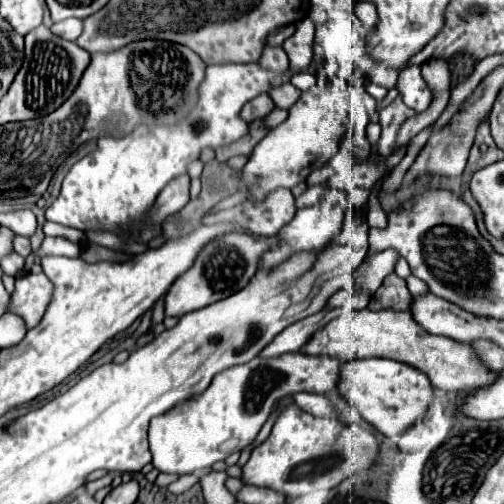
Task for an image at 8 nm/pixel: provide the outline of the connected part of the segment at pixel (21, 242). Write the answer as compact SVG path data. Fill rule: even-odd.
M15 235L13 237L13 249L21 255L21 257L27 257L31 253L31 243L27 237L21 237L21 235Z

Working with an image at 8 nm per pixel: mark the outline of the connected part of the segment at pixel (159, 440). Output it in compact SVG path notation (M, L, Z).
M285 353L275 359L255 357L249 363L221 371L201 395L151 421L149 447L153 453L153 467L161 473L187 475L227 459L255 439L277 399L297 391L327 393L335 389L339 385L341 365L343 361L337 357Z

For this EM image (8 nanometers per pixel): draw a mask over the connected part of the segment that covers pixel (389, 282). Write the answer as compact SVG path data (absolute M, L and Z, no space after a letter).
M391 273L383 285L371 295L369 309L379 311L379 309L393 309L393 311L411 311L411 293L405 285L405 279L397 277Z

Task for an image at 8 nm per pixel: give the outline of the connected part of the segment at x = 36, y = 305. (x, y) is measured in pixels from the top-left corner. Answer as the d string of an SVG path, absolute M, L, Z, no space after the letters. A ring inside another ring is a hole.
M27 273L15 281L7 311L19 315L25 321L27 329L33 329L43 319L51 297L53 283L43 273Z

